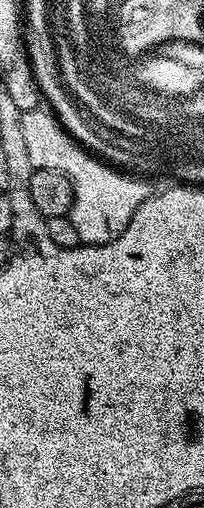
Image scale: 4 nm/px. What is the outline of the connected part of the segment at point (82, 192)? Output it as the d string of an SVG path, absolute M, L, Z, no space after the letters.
M31 120L22 122L22 134L26 141L26 154L30 154L33 169L45 168L66 174L72 187L70 218L81 244L108 244L137 219L136 211L147 205L154 189L147 179L129 174L119 167L97 158L81 146L60 120Z

